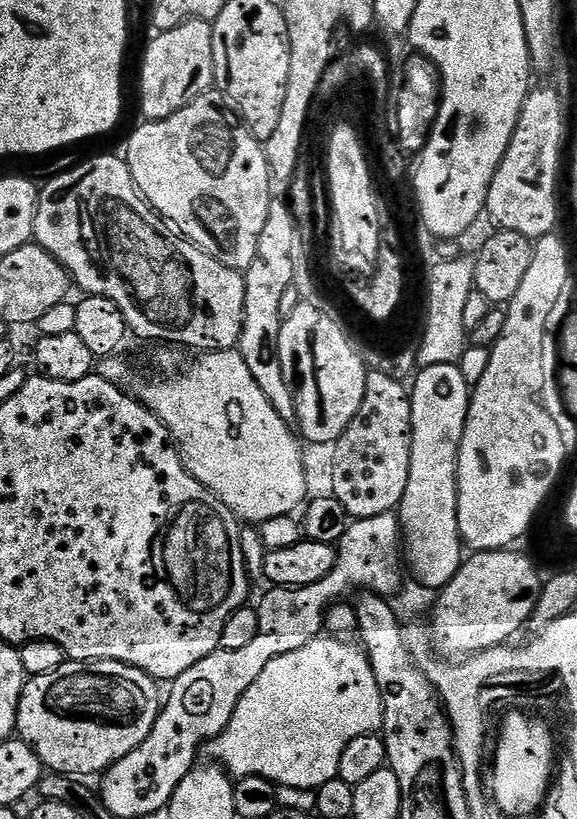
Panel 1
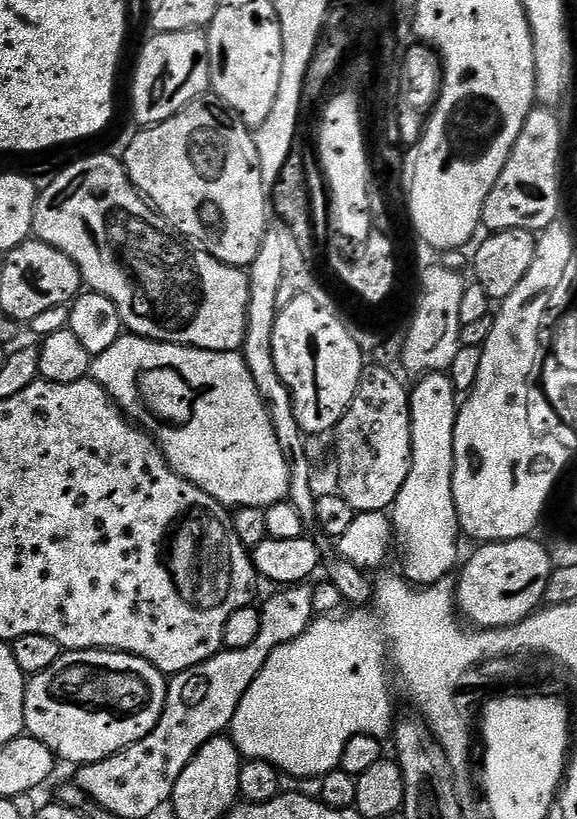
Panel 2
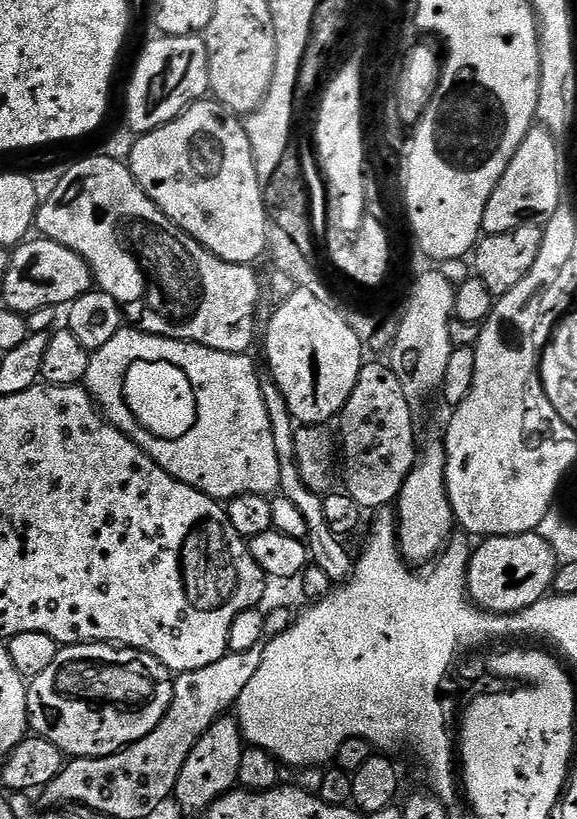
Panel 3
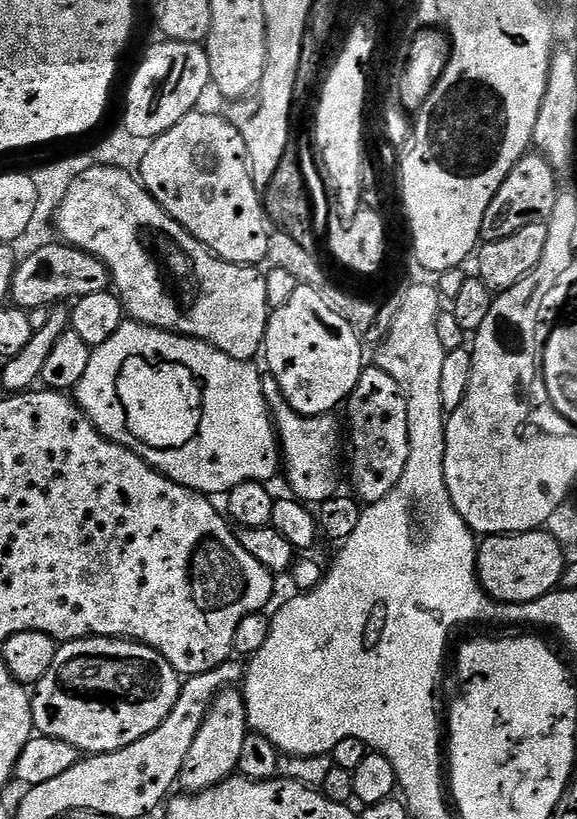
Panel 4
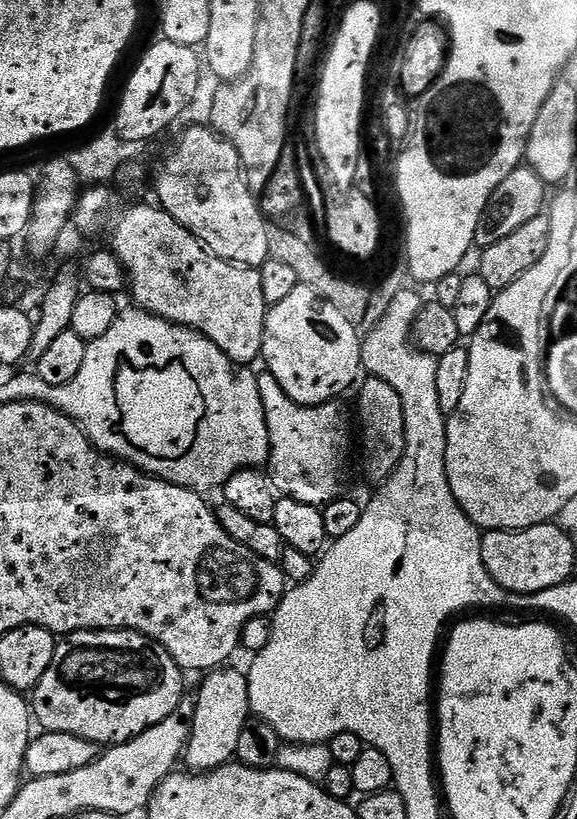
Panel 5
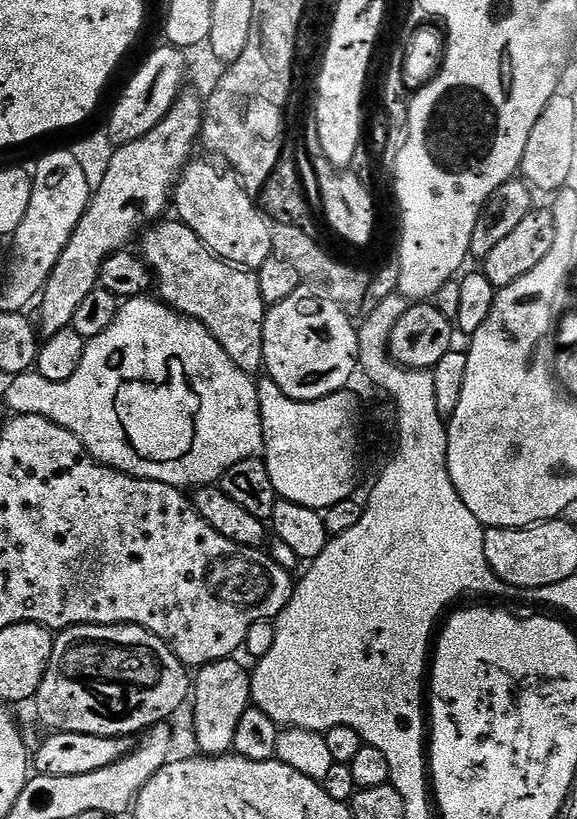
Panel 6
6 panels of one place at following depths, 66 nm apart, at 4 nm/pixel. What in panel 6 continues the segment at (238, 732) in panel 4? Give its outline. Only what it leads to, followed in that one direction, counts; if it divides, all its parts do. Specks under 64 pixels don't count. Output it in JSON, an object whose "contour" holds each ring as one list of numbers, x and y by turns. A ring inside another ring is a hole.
{"contour":[[239,659,215,660,204,665,195,673,194,683,190,688,190,708,192,704,192,732,196,735,196,744,205,756,223,756,232,752,234,730,242,714,252,704,252,677,249,669,239,664]]}

